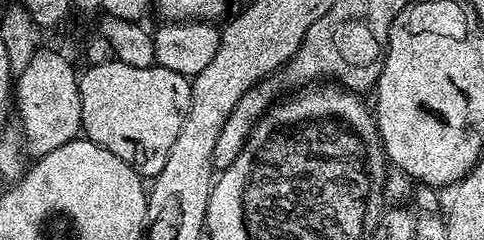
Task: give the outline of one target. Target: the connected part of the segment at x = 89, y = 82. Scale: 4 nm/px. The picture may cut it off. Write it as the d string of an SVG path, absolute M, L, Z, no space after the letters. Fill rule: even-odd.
M116 58L111 62L90 64L84 70L86 72L82 71L79 76L81 132L91 142L103 146L103 150L111 150L115 158L123 158L123 162L143 178L157 176L159 170L163 170L163 162L167 162L167 154L171 154L171 146L175 146L175 138L179 138L179 126L183 126L189 112L193 89L190 77L160 66L127 66Z

